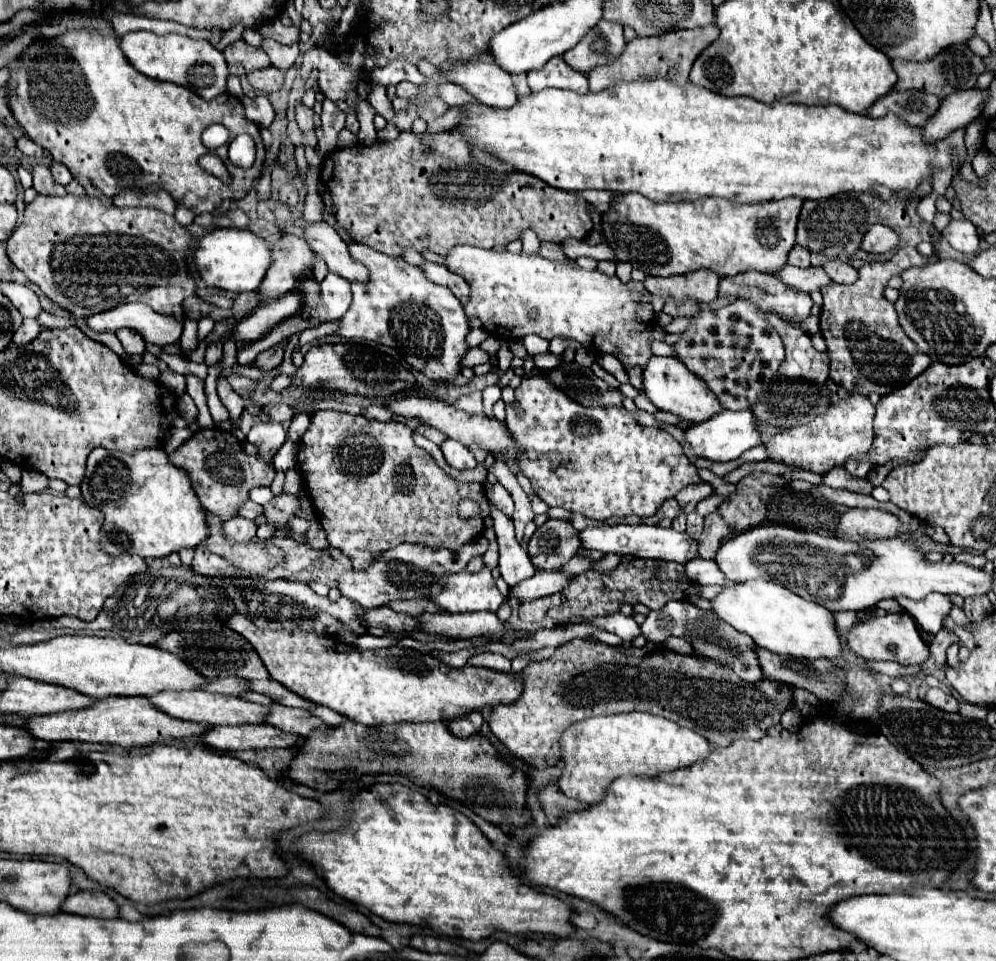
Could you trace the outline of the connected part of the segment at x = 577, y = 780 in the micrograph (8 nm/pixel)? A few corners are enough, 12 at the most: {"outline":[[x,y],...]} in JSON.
{"outline":[[652,713],[562,735],[560,789],[594,805],[624,775],[708,759],[708,741]]}

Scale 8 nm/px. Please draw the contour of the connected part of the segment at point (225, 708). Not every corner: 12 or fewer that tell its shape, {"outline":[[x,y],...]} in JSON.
{"outline":[[210,691],[148,697],[164,713],[206,725],[262,725],[268,707]]}

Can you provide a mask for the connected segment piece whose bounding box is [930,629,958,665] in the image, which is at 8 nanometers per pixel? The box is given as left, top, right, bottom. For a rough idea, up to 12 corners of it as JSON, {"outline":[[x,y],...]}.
{"outline":[[940,629],[930,645],[936,665],[946,663],[946,649],[958,643],[952,631]]}

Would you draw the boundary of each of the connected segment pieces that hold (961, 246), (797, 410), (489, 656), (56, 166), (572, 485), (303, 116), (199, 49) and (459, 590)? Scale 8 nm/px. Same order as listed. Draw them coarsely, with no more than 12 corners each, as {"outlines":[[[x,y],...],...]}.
{"outlines":[[[952,219],[942,237],[972,255],[980,239],[968,219]],[[766,319],[786,359],[754,403],[756,421],[780,429],[830,407],[830,357],[810,335]],[[480,653],[468,665],[510,671],[510,659],[500,653]],[[52,161],[50,171],[56,183],[68,185],[72,181],[68,167]],[[522,377],[506,425],[548,507],[650,517],[700,481],[624,407]],[[296,103],[296,123],[302,133],[314,131],[314,111]],[[150,31],[122,37],[130,65],[204,99],[228,65],[208,41]],[[490,569],[446,577],[430,595],[448,613],[496,611],[504,603]]]}

